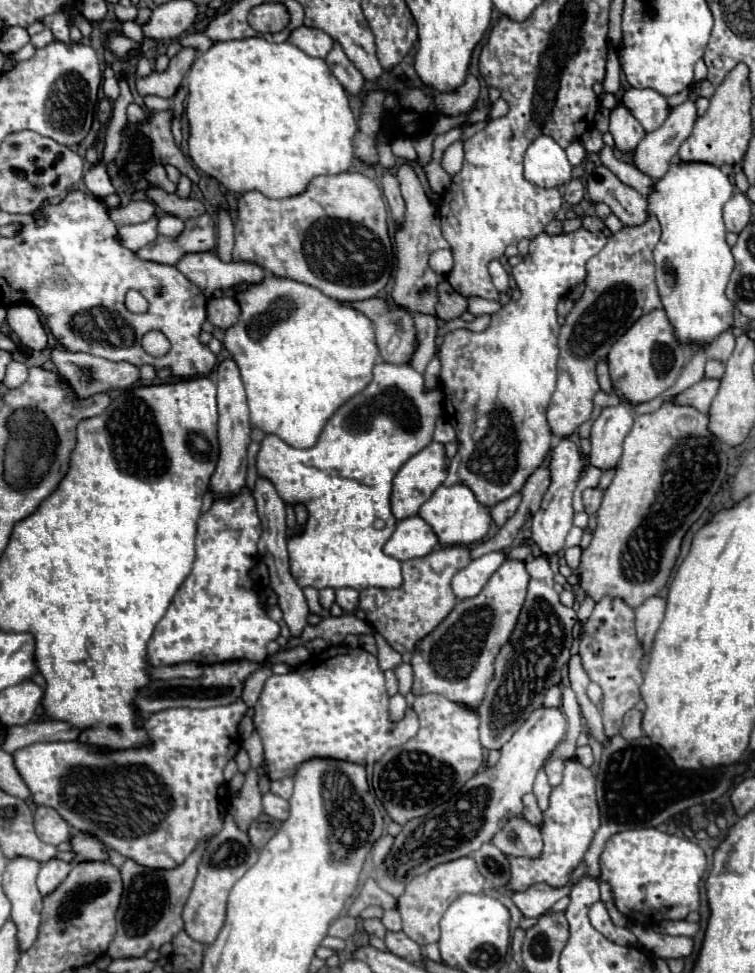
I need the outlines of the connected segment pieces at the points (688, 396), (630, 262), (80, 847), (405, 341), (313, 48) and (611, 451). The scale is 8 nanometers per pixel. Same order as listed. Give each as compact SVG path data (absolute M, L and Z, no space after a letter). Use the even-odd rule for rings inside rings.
M703 378L703 380L697 382L695 386L687 388L687 390L685 390L681 396L677 396L675 400L677 400L679 404L691 404L691 406L695 406L699 412L707 414L713 398L715 398L715 394L717 394L717 390L719 390L719 380Z
M649 216L645 224L623 226L611 234L603 250L587 262L585 292L567 314L559 332L561 354L557 362L557 388L547 406L547 420L555 436L571 436L591 418L593 396L599 390L597 362L607 358L613 342L623 336L635 320L661 306L653 264L653 248L659 236L659 222L655 216Z
M75 832L73 836L73 850L77 852L75 862L83 862L83 860L105 860L105 846L99 844L93 836L87 836L83 832Z
M379 296L351 302L351 306L373 322L377 346L385 362L411 364L411 356L417 350L417 330L413 324L413 314L407 312L407 308L399 308Z
M299 26L295 28L295 32L291 32L289 42L293 46L297 46L299 50L303 50L309 56L317 56L317 58L325 58L327 52L333 48L333 38L327 36L323 30L317 28L307 28L307 26Z
M625 404L603 408L591 428L591 466L599 466L601 470L617 466L623 440L631 432L633 420L635 416Z

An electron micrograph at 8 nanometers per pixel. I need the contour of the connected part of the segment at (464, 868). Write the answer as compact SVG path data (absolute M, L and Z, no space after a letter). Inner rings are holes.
M469 856L437 864L435 868L431 868L431 872L423 876L415 876L415 880L407 884L403 896L397 900L397 910L403 920L403 932L421 946L439 942L439 920L443 918L447 906L463 892L473 892L473 894L481 892L483 884L485 884L485 878L475 868L473 858Z

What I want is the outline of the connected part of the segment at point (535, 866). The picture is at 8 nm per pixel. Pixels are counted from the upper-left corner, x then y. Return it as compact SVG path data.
M565 760L563 782L551 790L549 808L543 812L543 852L539 858L521 858L507 856L509 860L511 880L503 886L513 892L514 886L531 886L545 882L549 886L567 886L571 872L583 860L591 838L599 830L599 808L595 798L595 774L591 768L585 768L577 760Z

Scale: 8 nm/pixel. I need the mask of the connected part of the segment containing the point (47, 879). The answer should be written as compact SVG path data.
M57 858L45 862L41 866L41 870L39 870L39 876L37 876L37 888L39 888L39 892L43 896L49 894L49 892L53 892L65 880L65 876L71 872L71 868L73 868L71 862L63 862L63 860L57 860Z

